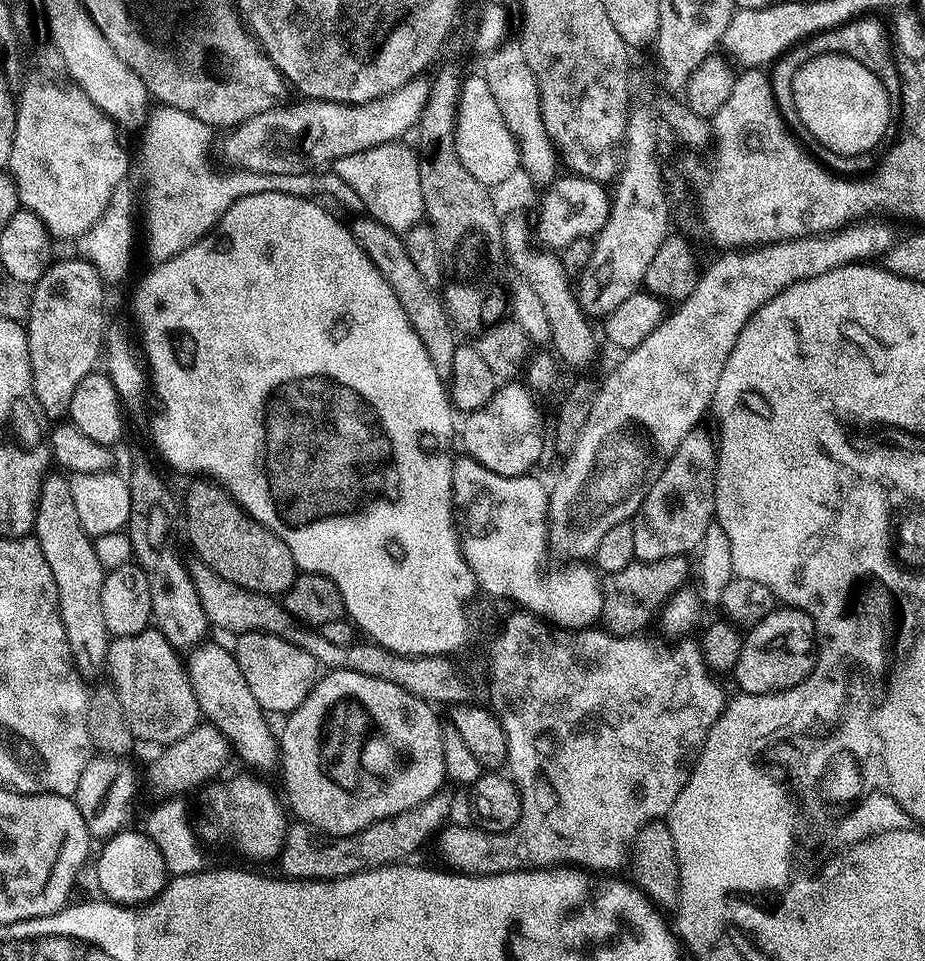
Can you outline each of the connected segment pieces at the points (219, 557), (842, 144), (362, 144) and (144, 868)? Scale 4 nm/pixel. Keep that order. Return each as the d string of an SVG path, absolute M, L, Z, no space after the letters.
M196 478L184 496L184 520L188 523L188 540L197 552L199 563L213 568L218 575L242 586L251 592L261 592L264 596L279 597L286 591L298 575L298 569L286 542L278 538L266 526L262 526L253 516L241 508L240 503L225 488L208 478Z
M836 53L816 57L794 77L793 102L798 118L830 150L843 156L863 156L880 144L892 120L893 101L888 99L886 86L861 62Z
M417 78L411 83L391 92L382 99L372 100L369 104L334 104L325 100L303 99L298 104L287 104L264 111L254 118L246 119L235 128L223 133L224 141L220 144L220 152L224 155L225 165L241 172L261 172L262 174L298 174L313 171L316 164L331 165L344 155L355 154L380 144L391 144L399 141L403 132L417 127L420 115L426 106L429 81Z
M132 831L117 832L116 835L109 836L103 841L104 849L101 850L100 857L96 860L96 884L100 887L99 895L103 899L125 906L144 906L159 896L160 891L168 883L170 875L158 846L143 831Z

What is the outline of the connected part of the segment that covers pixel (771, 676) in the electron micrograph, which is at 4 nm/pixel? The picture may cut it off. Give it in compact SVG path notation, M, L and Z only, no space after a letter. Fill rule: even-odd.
M777 606L762 622L747 629L742 654L734 669L736 684L743 694L774 694L791 688L799 688L812 667L818 662L816 627L806 614L797 608Z

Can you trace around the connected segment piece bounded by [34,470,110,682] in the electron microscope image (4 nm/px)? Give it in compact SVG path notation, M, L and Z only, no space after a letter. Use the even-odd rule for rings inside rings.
M49 471L40 483L34 535L38 546L42 546L50 574L54 574L54 586L58 586L58 610L62 614L66 642L70 642L72 661L85 681L95 681L96 674L101 673L108 663L110 643L106 622L102 619L105 570L98 562L98 554L94 554L93 537L85 534L82 522L78 522L78 509L74 507L74 497L70 495L70 479L59 471Z

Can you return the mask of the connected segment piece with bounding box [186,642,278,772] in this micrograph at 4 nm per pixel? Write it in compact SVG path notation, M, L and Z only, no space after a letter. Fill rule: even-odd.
M203 643L186 666L203 719L228 739L231 751L240 755L242 763L260 772L268 772L271 768L273 771L278 764L277 733L268 725L269 717L262 706L258 706L258 698L250 694L250 686L246 678L242 678L242 670L238 670L235 655L220 644L210 643Z

